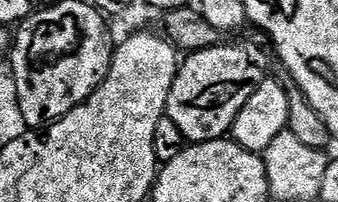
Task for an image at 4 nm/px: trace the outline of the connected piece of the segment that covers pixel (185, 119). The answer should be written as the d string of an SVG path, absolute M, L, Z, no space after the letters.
M221 42L187 53L172 77L166 114L174 126L182 130L185 141L192 144L225 139L232 131L240 105L244 103L245 93L240 92L240 88L247 89L257 79L255 76L256 60L240 44Z

